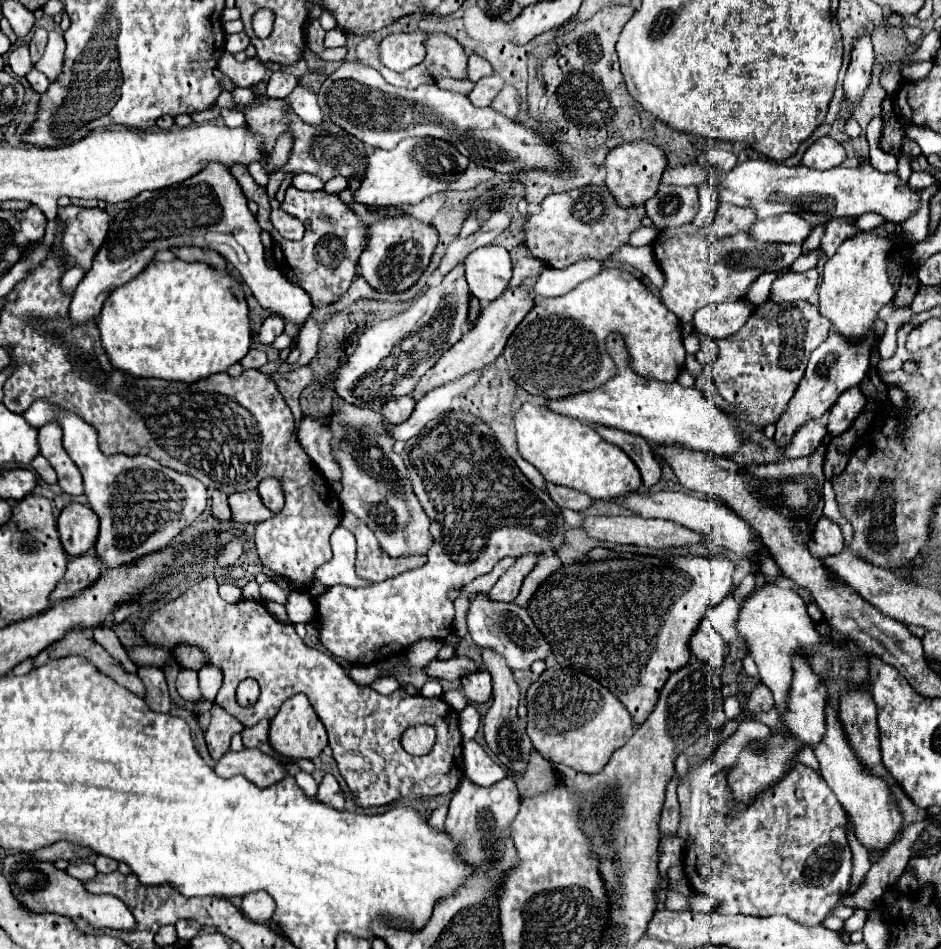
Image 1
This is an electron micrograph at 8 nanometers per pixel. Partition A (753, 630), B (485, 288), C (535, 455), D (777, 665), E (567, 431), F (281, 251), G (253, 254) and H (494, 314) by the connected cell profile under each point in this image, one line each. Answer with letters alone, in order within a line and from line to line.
A D
B
C E
F
G
H

